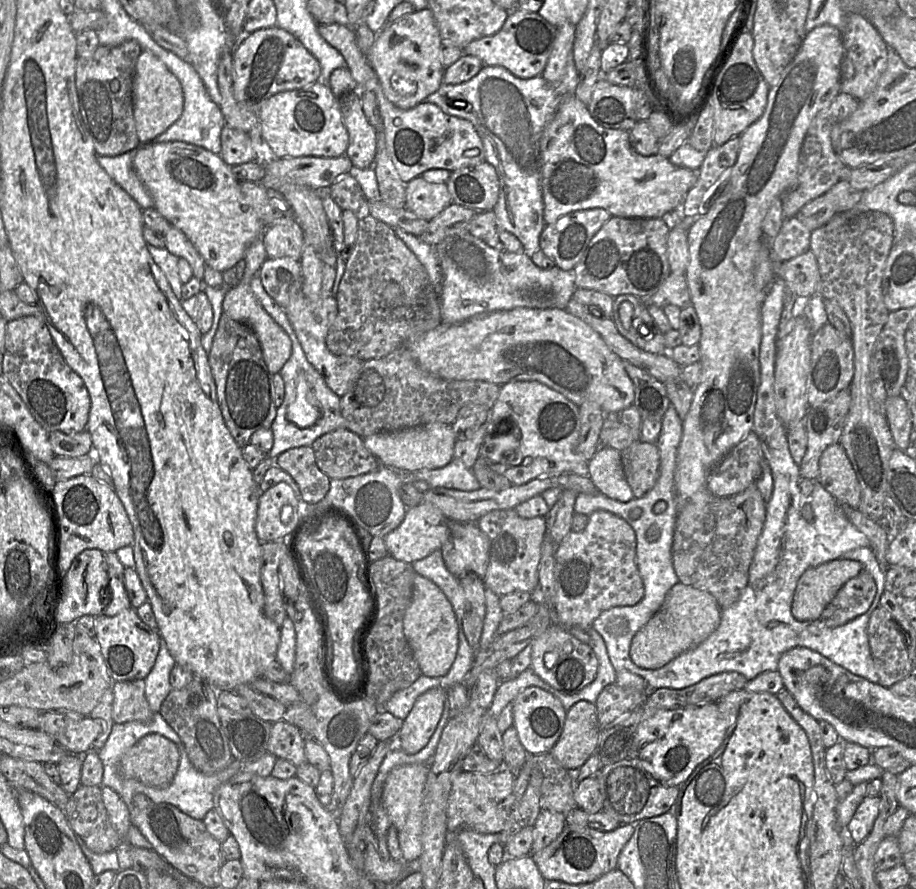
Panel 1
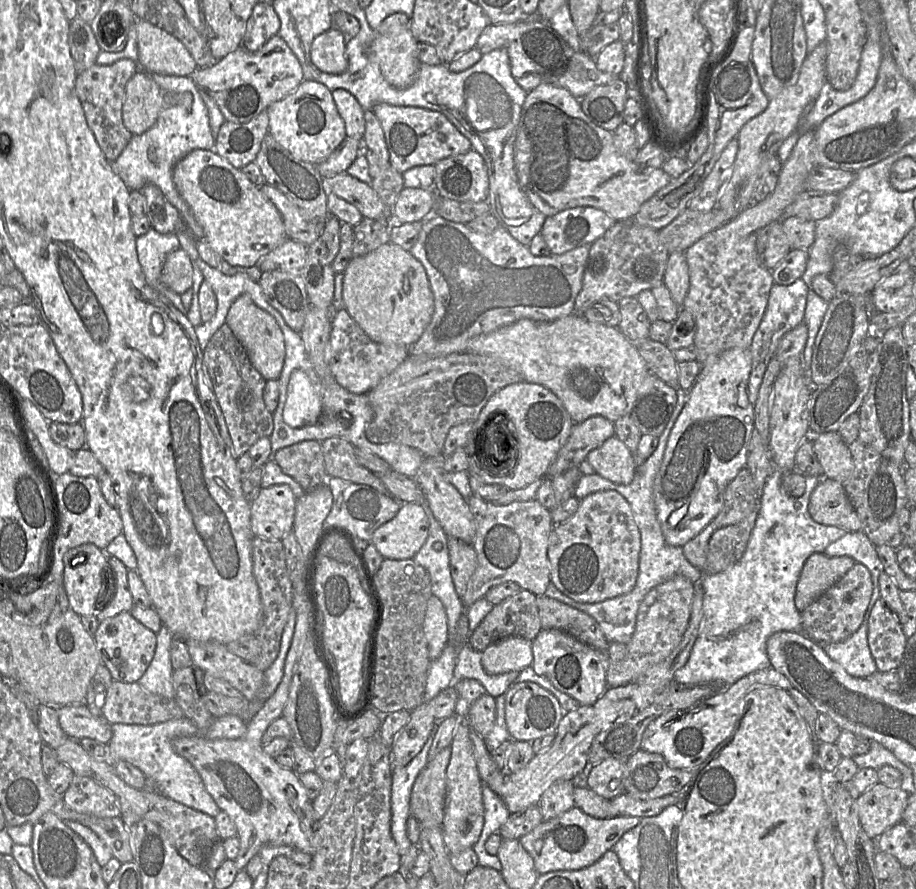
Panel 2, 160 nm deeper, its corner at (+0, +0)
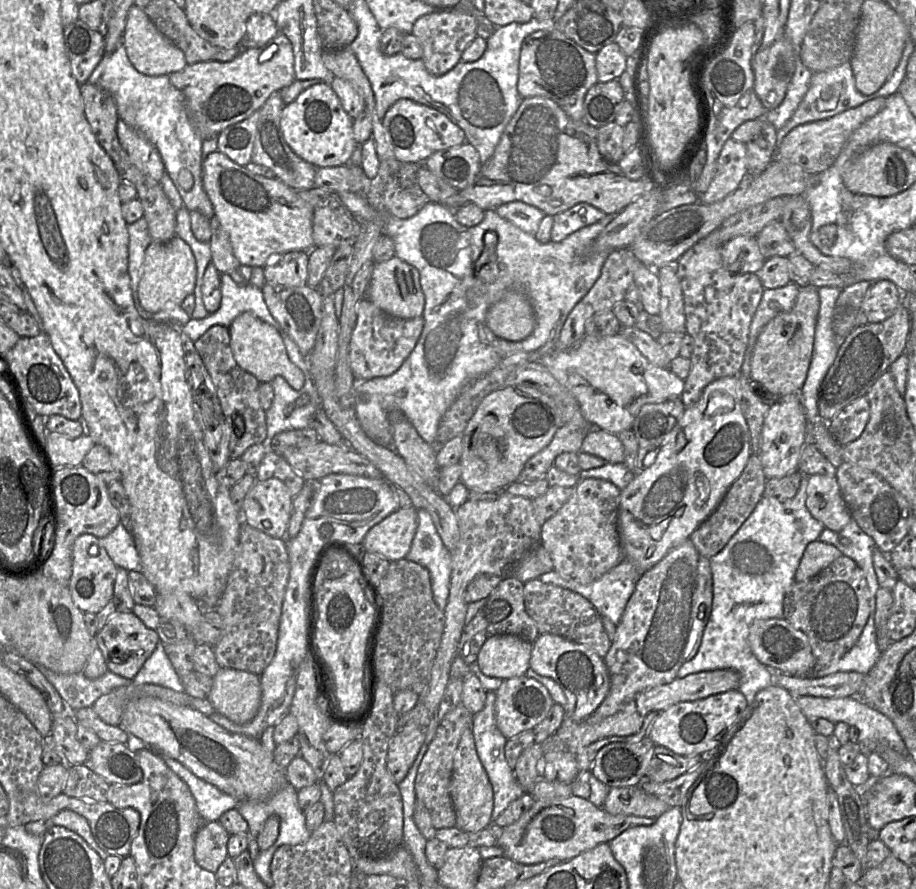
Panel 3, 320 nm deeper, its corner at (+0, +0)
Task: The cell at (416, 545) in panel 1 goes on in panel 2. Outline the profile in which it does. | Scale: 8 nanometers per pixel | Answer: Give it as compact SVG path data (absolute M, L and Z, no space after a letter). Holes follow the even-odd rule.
M402 503L396 516L373 533L374 544L384 559L413 559L427 540L429 519L420 503Z

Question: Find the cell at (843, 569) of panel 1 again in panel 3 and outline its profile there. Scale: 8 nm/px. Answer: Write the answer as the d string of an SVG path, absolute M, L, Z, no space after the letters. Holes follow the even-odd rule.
M820 540L809 543L796 570L794 580L796 582L803 582L813 577L842 555L831 544L824 543Z

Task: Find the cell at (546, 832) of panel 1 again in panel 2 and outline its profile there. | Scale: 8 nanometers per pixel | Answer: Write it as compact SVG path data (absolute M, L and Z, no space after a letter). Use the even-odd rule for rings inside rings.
M559 780L544 791L538 803L544 821L556 818L574 806L574 788L571 780Z

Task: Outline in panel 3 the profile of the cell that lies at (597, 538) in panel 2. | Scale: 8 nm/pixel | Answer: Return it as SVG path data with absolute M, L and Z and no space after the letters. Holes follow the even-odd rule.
M582 479L566 503L541 525L541 544L562 578L588 584L624 559L618 531L620 491L607 480Z

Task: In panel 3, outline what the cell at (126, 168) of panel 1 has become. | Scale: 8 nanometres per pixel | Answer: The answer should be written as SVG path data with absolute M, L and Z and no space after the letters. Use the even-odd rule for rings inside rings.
M121 43L112 53L104 54L88 82L108 92L115 100L119 119L156 147L184 206L189 211L200 212L210 220L214 216L214 208L202 183L203 139L189 117L183 93L171 84L169 76L148 76L138 72L129 61ZM183 169L193 177L190 190L185 190L180 185L178 175Z

